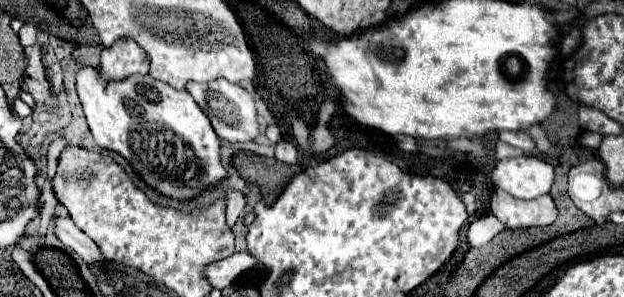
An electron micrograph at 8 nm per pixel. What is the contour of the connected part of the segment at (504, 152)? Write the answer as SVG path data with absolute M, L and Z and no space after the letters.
M497 142L497 158L503 160L503 158L513 158L513 156L521 156L523 150L511 146L511 144L503 144L503 142Z

